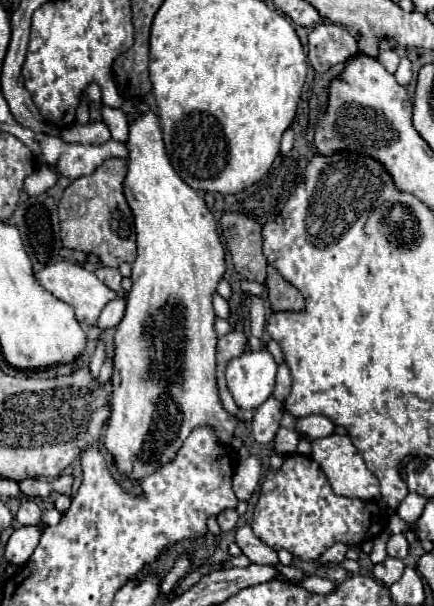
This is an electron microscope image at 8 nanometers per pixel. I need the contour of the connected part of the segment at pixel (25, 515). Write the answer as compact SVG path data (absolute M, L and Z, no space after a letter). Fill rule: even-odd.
M32 499L22 501L20 503L20 509L16 513L16 521L20 525L36 525L36 527L42 527L42 511L36 505L36 501L32 501Z

